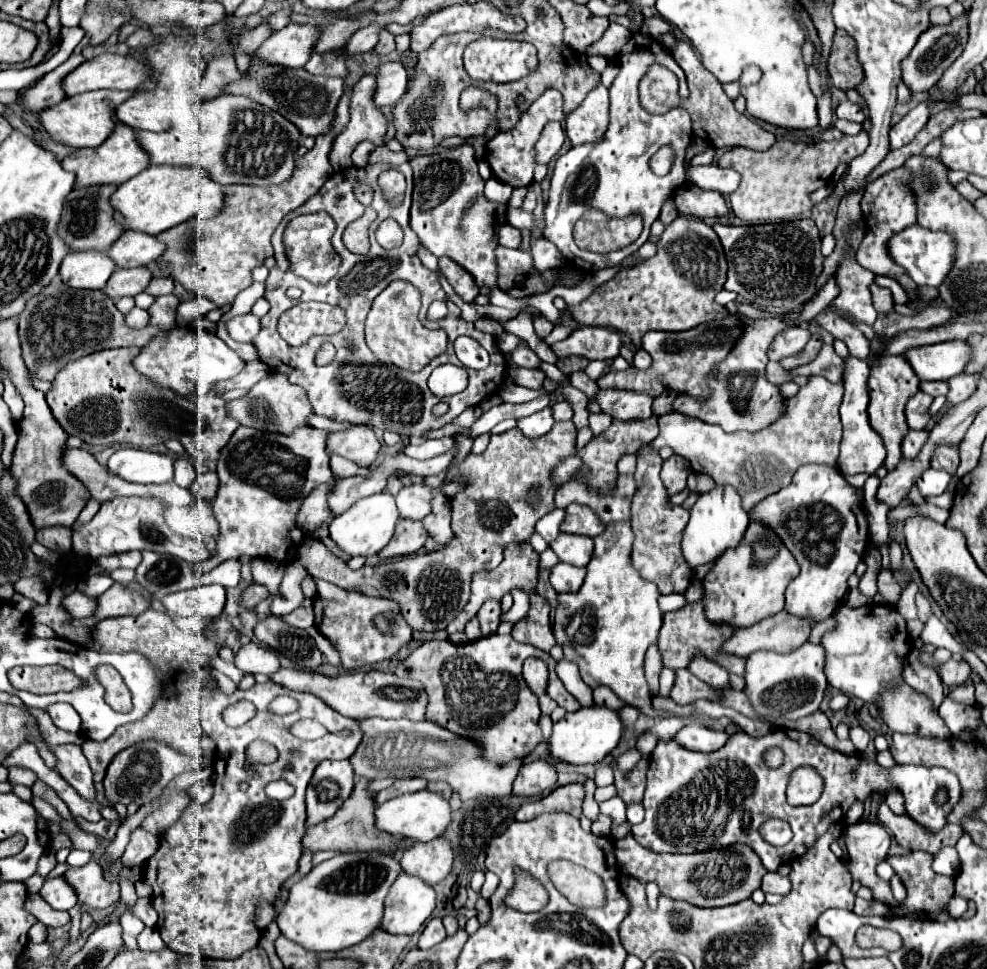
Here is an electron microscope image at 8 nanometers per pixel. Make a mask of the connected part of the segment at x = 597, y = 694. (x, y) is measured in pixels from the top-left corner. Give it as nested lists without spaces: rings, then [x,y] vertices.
[[[597,687],[593,689],[593,697],[597,705],[605,705],[609,709],[621,709],[625,705],[625,701],[621,701],[609,687]]]

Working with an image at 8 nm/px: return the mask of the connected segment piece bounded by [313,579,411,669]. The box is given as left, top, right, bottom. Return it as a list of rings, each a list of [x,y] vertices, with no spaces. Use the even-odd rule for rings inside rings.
[[[317,579],[317,595],[315,595],[315,625],[317,629],[335,643],[335,647],[341,653],[341,665],[345,669],[359,669],[363,665],[371,665],[377,661],[391,659],[399,647],[407,645],[411,641],[411,629],[405,623],[405,619],[399,613],[399,605],[391,599],[381,597],[369,597],[359,591],[345,591],[333,583]],[[383,611],[395,611],[395,627],[391,635],[383,635],[379,629],[373,627],[373,617]]]

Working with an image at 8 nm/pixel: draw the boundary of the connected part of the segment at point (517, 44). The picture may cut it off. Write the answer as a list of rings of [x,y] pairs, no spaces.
[[[477,39],[465,49],[465,69],[469,75],[481,81],[495,83],[512,82],[537,71],[537,51],[525,41],[513,39]]]

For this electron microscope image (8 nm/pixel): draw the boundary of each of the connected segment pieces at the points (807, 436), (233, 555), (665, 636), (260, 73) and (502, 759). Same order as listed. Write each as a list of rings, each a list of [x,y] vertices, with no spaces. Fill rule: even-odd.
[[[811,375],[807,385],[801,387],[795,397],[785,399],[783,415],[755,433],[725,433],[719,425],[709,425],[695,417],[671,411],[659,417],[661,433],[653,441],[653,447],[661,449],[669,445],[677,455],[691,463],[693,473],[705,473],[717,485],[735,487],[741,497],[741,507],[749,511],[767,495],[777,493],[789,485],[797,467],[805,463],[827,463],[837,467],[837,453],[841,443],[841,397],[843,389],[839,383]]]
[[[239,427],[233,433],[229,445],[221,451],[221,457],[235,457],[233,469],[229,461],[219,461],[217,465],[217,475],[221,481],[219,493],[213,501],[213,513],[221,527],[217,537],[217,557],[209,557],[209,561],[195,567],[199,577],[225,559],[293,559],[293,551],[297,551],[297,547],[305,541],[303,533],[295,527],[295,515],[301,501],[319,483],[329,487],[335,483],[335,475],[325,453],[325,437],[327,431],[313,427],[295,429],[293,435],[263,433],[249,427]]]
[[[697,601],[697,603],[687,603],[685,607],[663,615],[663,627],[661,627],[661,635],[659,635],[657,647],[659,647],[659,653],[663,657],[663,665],[665,667],[685,667],[685,665],[689,665],[691,657],[697,651],[703,651],[707,655],[707,659],[719,663],[729,673],[743,675],[745,673],[745,659],[733,657],[733,655],[725,655],[725,653],[719,651],[723,639],[731,637],[731,635],[733,635],[733,629],[709,625],[709,621],[705,623],[705,611],[701,609],[701,601]]]
[[[251,65],[249,77],[241,77],[241,81],[227,87],[227,93],[235,95],[249,95],[261,105],[281,113],[291,123],[299,127],[303,135],[325,135],[333,127],[335,109],[345,91],[343,79],[337,77],[325,77],[325,75],[311,75],[305,69],[277,69],[277,67],[265,67]]]
[[[495,633],[463,645],[455,645],[447,639],[429,641],[429,645],[421,645],[411,651],[393,673],[397,677],[417,679],[425,685],[429,695],[425,711],[427,721],[433,721],[451,733],[477,743],[487,761],[507,765],[515,759],[527,757],[535,749],[535,695],[521,677],[521,665],[531,655],[543,659],[549,665],[549,695],[560,707],[577,711],[581,705],[557,677],[557,663],[551,659],[551,655],[533,645],[517,643],[511,635]],[[473,725],[485,729],[473,729]]]

